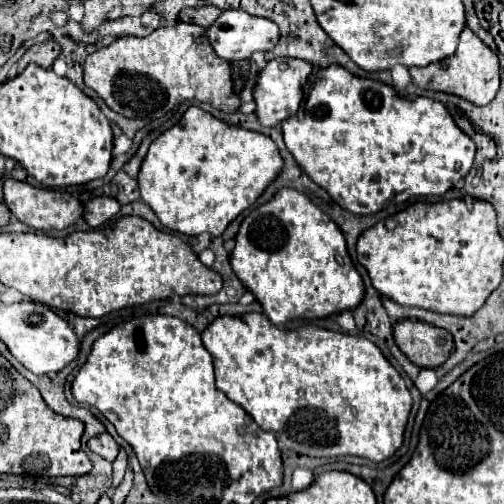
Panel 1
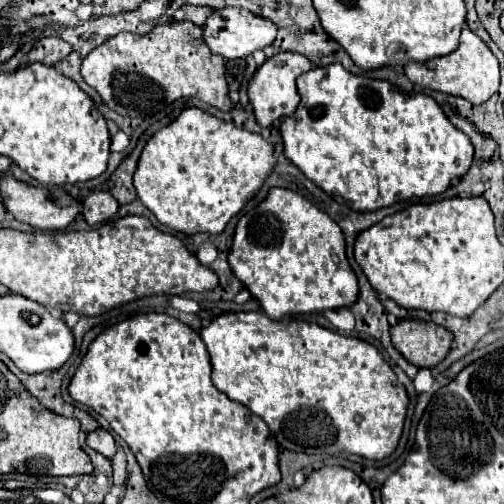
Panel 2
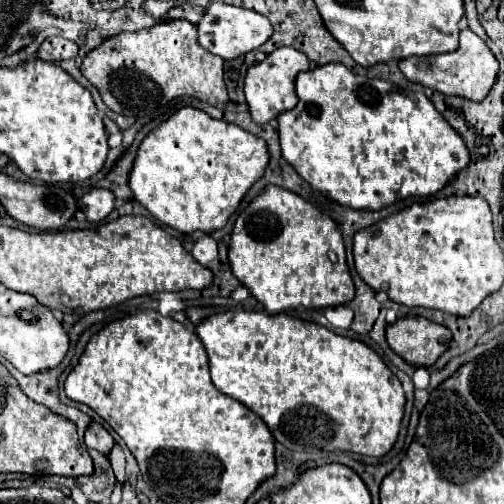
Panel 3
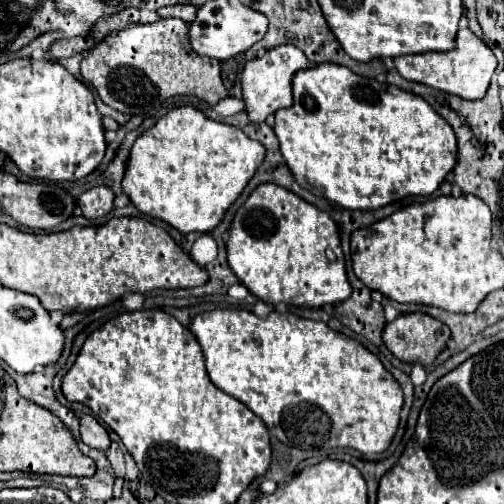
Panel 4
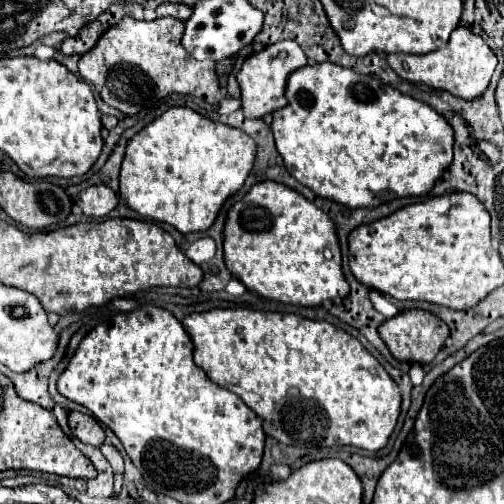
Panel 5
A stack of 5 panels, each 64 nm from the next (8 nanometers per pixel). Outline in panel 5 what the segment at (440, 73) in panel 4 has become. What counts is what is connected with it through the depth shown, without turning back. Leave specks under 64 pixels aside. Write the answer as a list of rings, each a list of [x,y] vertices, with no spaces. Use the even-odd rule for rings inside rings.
[[[458,26],[456,32],[452,32],[450,42],[444,48],[428,52],[424,58],[422,56],[412,58],[412,64],[410,64],[410,58],[406,56],[406,66],[402,66],[400,78],[408,80],[408,82],[426,84],[436,90],[446,90],[464,100],[474,100],[474,98],[482,96],[484,90],[488,88],[496,64],[498,64],[498,60],[496,60],[496,54],[492,52],[492,48],[466,26]]]

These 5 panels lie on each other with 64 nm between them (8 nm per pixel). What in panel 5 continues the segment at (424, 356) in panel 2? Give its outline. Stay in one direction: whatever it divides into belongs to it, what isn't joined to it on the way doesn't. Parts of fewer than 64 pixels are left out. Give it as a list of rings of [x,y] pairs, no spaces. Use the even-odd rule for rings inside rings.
[[[424,310],[400,312],[398,316],[386,320],[380,326],[380,338],[386,342],[392,356],[402,362],[418,362],[418,364],[430,364],[434,360],[434,356],[438,354],[438,350],[444,346],[448,334],[450,334],[448,326]]]

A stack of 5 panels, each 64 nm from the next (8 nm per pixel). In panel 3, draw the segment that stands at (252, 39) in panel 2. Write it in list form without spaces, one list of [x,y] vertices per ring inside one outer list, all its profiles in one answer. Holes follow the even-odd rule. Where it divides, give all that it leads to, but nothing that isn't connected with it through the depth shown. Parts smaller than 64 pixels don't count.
[[[220,2],[210,4],[206,8],[202,22],[198,24],[198,44],[202,48],[206,48],[208,52],[224,58],[224,60],[234,60],[238,56],[248,54],[250,50],[260,48],[270,36],[272,36],[270,20],[266,20],[264,16],[260,16],[248,8],[240,8],[240,6],[232,6],[232,4],[220,4]]]

